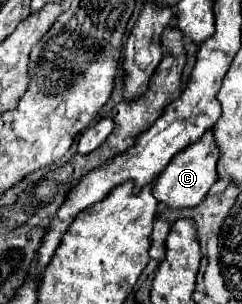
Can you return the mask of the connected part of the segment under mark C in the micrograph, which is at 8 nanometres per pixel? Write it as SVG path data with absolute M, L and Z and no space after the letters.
M208 128L208 132L204 132L202 138L198 138L194 144L190 144L188 148L178 152L170 160L170 164L160 172L160 176L158 176L158 180L154 182L154 188L152 188L154 198L160 204L170 206L170 208L198 206L204 200L204 196L208 194L210 186L218 180L218 174L216 174L218 154L220 154L220 150L218 150L218 144L214 140L212 128Z

